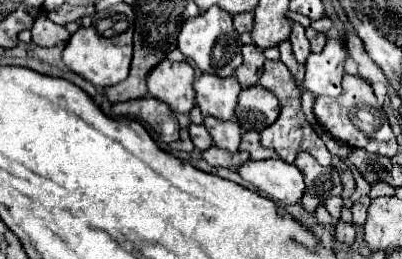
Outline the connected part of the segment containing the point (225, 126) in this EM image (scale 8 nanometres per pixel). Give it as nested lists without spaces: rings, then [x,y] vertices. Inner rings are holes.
[[[204,117],[204,127],[208,129],[216,147],[222,147],[230,153],[238,151],[240,133],[242,133],[238,121],[234,121],[234,119],[220,121],[220,119],[214,119],[214,117]]]

